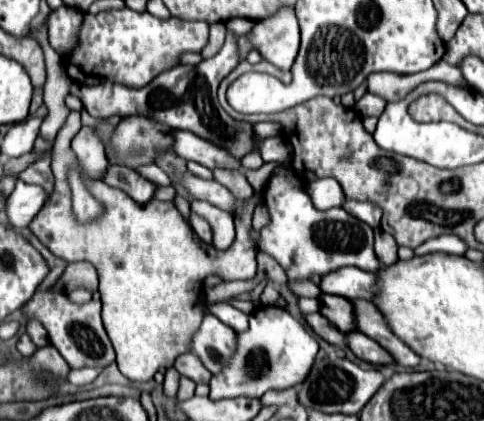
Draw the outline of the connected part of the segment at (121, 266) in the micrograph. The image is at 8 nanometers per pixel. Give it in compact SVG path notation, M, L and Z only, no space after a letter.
M70 111L52 147L52 171L56 177L54 193L36 215L30 229L64 261L90 261L98 269L102 319L116 351L118 369L130 381L144 383L150 381L160 367L172 367L176 355L190 351L192 333L200 327L205 315L200 293L206 275L220 275L226 281L248 281L256 277L256 247L250 241L248 231L260 195L246 201L244 215L236 219L236 241L228 251L216 251L212 245L200 241L174 203L152 199L142 207L124 191L114 189L104 181L94 181L92 193L106 205L106 213L100 221L80 225L74 219L66 183L68 169L76 165L70 141L80 127L80 113Z

